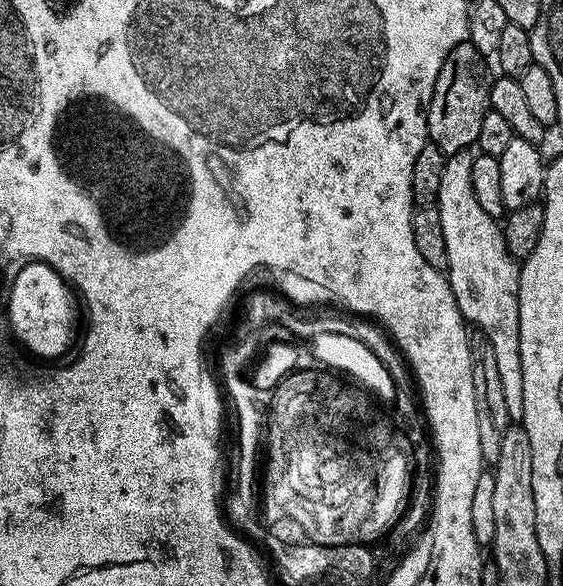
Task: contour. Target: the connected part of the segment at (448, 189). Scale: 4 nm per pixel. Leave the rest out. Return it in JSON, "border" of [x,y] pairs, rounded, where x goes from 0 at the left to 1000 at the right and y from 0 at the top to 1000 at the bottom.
{"border":[[[819,256],[798,265],[789,280],[789,302],[782,305],[782,334],[774,350],[782,362],[782,382],[789,387],[789,416],[796,416],[796,451],[792,452],[790,466],[798,473],[799,490],[810,505],[810,519],[817,526],[821,541],[828,544],[837,558],[847,560],[854,568],[861,570],[863,578],[869,580],[881,601],[881,628],[888,628],[888,650],[895,654],[895,689],[902,689],[902,710],[906,715],[920,717],[925,715],[931,703],[931,635],[927,633],[927,616],[924,614],[924,519],[920,517],[920,469],[924,466],[924,454],[899,422],[899,411],[892,401],[892,386],[874,369],[867,369],[867,362],[860,362],[860,355],[853,355],[853,348],[844,345],[845,328],[838,328],[840,271],[842,263],[835,256]]]}

